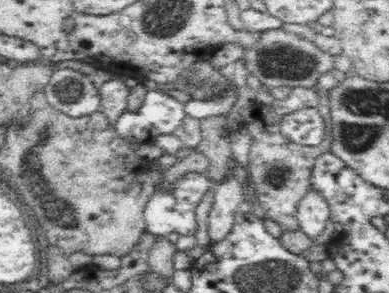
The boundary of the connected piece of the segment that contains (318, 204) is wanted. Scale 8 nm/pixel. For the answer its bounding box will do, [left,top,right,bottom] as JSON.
[296,189,330,243]

